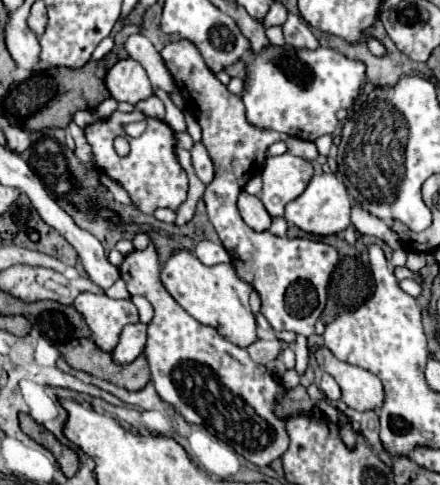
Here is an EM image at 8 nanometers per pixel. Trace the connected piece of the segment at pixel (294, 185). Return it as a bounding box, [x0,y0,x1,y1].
[260,153,312,217]

